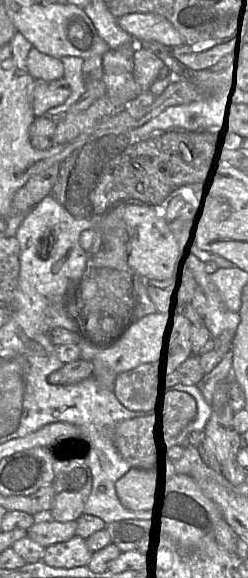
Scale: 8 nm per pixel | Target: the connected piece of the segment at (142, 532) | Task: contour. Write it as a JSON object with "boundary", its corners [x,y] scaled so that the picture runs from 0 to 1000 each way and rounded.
{"boundary":[[[492,898],[427,907],[448,938],[484,953],[556,952],[649,933],[637,912],[601,898]]]}

